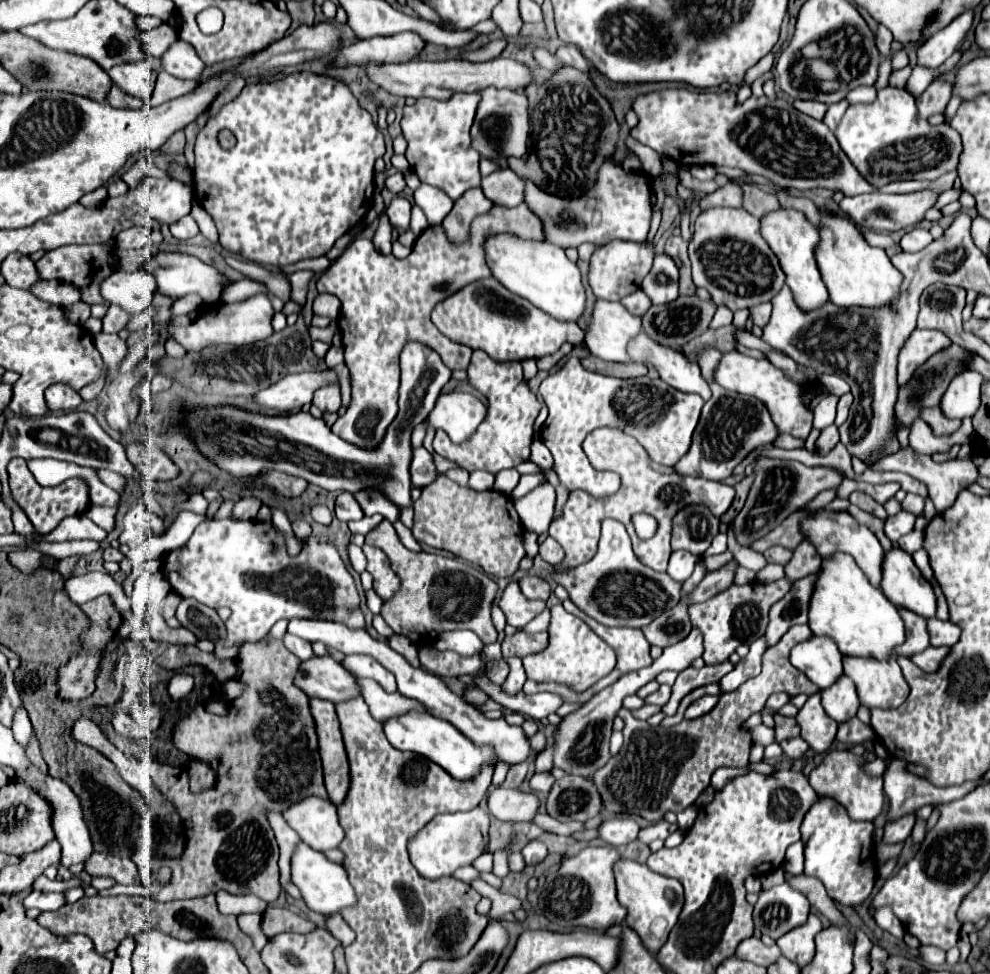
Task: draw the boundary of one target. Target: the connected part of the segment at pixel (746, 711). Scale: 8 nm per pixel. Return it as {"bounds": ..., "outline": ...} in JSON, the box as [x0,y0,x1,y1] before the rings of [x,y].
{"bounds":[594,625,816,821],"outline":[[[808,625],[790,627],[788,633],[764,653],[762,673],[748,679],[740,685],[740,689],[722,693],[718,705],[698,719],[684,719],[670,729],[650,727],[646,721],[636,719],[622,707],[618,715],[624,721],[624,745],[612,761],[594,773],[596,787],[604,797],[604,809],[608,813],[628,813],[640,815],[648,821],[660,821],[664,811],[678,813],[692,805],[710,785],[710,777],[718,767],[746,767],[752,741],[748,731],[740,731],[740,725],[752,713],[758,713],[772,693],[786,691],[790,695],[812,695],[816,691],[816,685],[812,685],[808,677],[804,677],[804,673],[798,671],[788,659],[792,647],[808,641],[810,637],[812,631]]]}

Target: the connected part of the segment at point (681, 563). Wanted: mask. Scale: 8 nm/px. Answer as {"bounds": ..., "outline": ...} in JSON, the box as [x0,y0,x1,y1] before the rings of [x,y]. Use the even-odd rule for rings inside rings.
{"bounds":[668,551,696,581],"outline":[[[674,551],[672,557],[670,557],[670,563],[668,563],[668,575],[674,579],[674,581],[686,581],[692,571],[694,571],[694,563],[696,563],[696,555],[688,553],[688,551]]]}

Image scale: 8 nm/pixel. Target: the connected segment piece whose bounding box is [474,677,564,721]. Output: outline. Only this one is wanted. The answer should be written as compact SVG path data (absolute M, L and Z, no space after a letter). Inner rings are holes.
M478 677L474 679L474 685L478 685L484 693L488 693L488 697L492 697L496 703L500 703L502 707L516 711L524 717L530 717L534 721L542 721L548 715L556 713L556 709L564 703L564 699L556 693L536 693L536 695L526 695L526 693L518 693L514 697L508 697L500 691L500 687L496 687L494 683L488 681L488 677Z

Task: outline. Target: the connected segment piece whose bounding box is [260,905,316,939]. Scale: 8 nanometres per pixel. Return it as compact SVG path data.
M268 905L266 911L262 913L260 927L268 939L274 937L276 933L282 933L282 931L312 933L316 929L316 925L310 919L304 919L290 909L280 909L280 907L272 907L272 905Z

